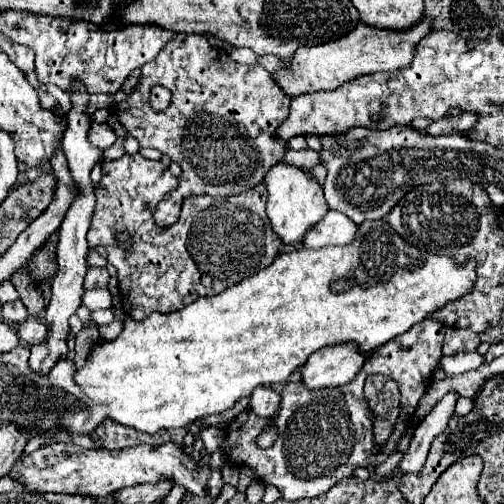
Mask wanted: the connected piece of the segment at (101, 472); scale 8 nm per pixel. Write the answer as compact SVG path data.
M48 443L30 455L18 459L10 469L10 477L24 485L24 491L34 493L70 493L70 495L90 495L96 499L104 499L118 489L140 485L140 483L156 483L166 477L174 483L186 487L192 495L198 497L218 497L222 491L220 471L212 471L208 465L198 467L180 445L166 443L158 449L148 445L136 445L118 451L106 449L82 449L74 443Z

